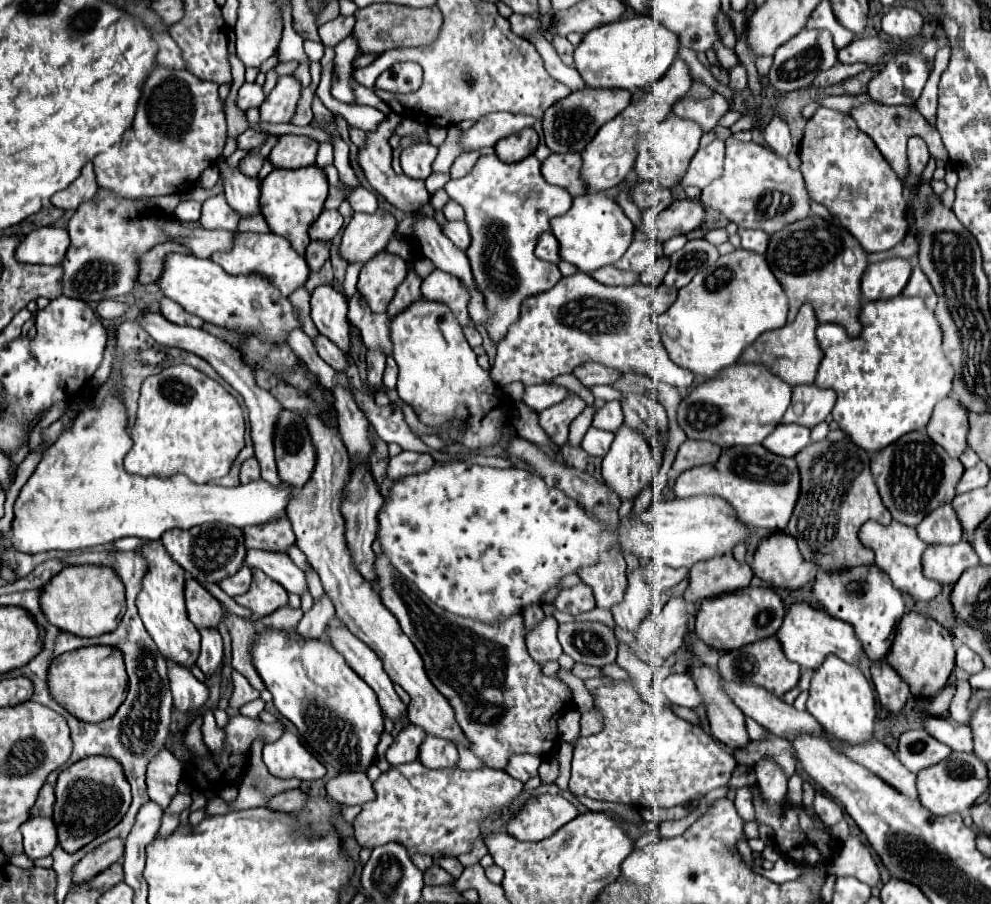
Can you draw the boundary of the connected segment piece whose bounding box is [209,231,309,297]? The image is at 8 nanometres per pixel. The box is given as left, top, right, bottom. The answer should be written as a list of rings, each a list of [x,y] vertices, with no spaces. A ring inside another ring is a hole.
[[[237,231],[235,233],[235,239],[233,239],[233,247],[229,251],[217,251],[209,257],[211,261],[215,261],[217,265],[221,265],[227,273],[231,275],[261,275],[265,279],[269,279],[279,291],[283,297],[291,295],[299,285],[305,285],[305,281],[309,279],[309,267],[305,263],[305,259],[301,255],[297,255],[291,245],[275,235],[275,233],[267,233],[267,235],[261,235],[261,233],[241,233]]]

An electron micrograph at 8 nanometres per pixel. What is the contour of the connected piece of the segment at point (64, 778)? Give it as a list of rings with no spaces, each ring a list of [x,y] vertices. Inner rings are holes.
[[[93,755],[81,759],[59,773],[55,783],[55,813],[53,821],[59,833],[59,845],[67,853],[75,853],[85,843],[91,843],[95,837],[113,829],[127,813],[131,805],[131,789],[125,779],[123,767],[115,757]]]

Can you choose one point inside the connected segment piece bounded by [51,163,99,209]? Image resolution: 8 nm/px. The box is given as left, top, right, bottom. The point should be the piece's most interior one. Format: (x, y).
(84, 187)

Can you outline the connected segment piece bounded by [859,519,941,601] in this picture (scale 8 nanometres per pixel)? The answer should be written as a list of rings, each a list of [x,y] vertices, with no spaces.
[[[895,519],[889,525],[881,525],[877,521],[867,521],[859,529],[859,539],[865,541],[865,545],[869,545],[873,549],[875,563],[891,577],[891,581],[897,589],[905,589],[917,601],[929,601],[941,593],[941,583],[935,579],[927,579],[923,575],[921,555],[927,549],[927,543],[919,539],[915,527],[903,525]]]

